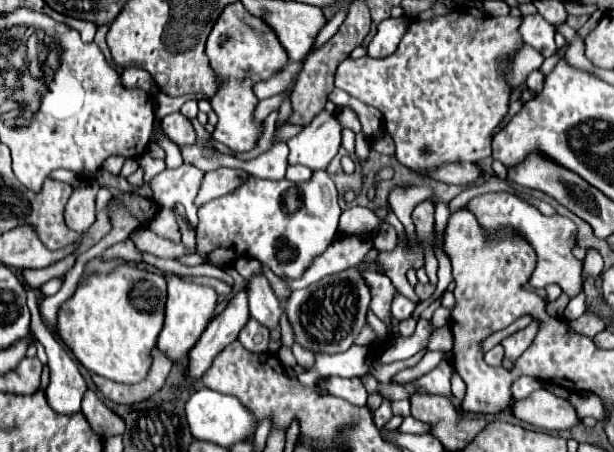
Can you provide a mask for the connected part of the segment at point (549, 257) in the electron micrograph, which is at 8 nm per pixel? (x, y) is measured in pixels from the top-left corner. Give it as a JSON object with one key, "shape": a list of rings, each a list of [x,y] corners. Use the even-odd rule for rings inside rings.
{"shape":[[[505,192],[477,196],[467,206],[477,216],[481,226],[485,226],[485,228],[509,226],[509,228],[517,230],[533,246],[533,250],[537,254],[537,268],[529,280],[531,288],[545,288],[547,284],[557,284],[569,298],[575,298],[581,292],[583,262],[573,256],[573,246],[577,242],[577,226],[573,220],[569,220],[561,214],[543,216],[537,208],[533,208],[527,202],[519,200],[517,196],[505,194]]]}

